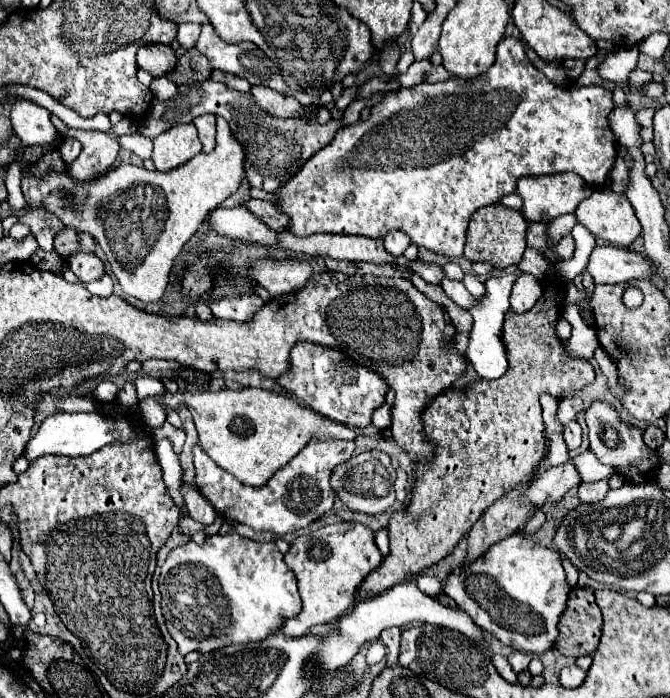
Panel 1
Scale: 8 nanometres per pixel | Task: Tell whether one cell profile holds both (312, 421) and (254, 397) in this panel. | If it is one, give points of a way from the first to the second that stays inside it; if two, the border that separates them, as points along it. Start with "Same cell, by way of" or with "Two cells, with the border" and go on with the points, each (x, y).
Same cell, by way of (283, 410)

